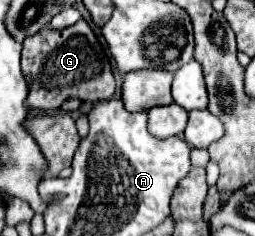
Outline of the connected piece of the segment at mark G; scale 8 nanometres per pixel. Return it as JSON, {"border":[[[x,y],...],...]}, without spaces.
{"border":[[[85,19],[61,31],[45,29],[43,33],[27,37],[23,41],[21,69],[29,85],[27,105],[33,109],[59,109],[69,95],[87,103],[97,103],[111,99],[115,93],[115,77],[109,59]]]}

